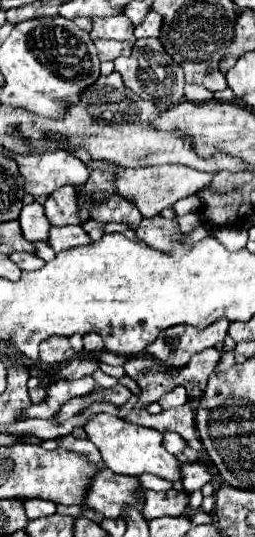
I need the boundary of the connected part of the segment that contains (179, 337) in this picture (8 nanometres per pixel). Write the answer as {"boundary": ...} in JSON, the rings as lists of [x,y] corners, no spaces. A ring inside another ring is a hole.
{"boundary":[[[217,319],[205,329],[193,329],[189,325],[175,325],[159,333],[159,337],[147,347],[147,353],[169,367],[183,367],[189,359],[209,347],[221,343],[227,335],[229,321]]]}

